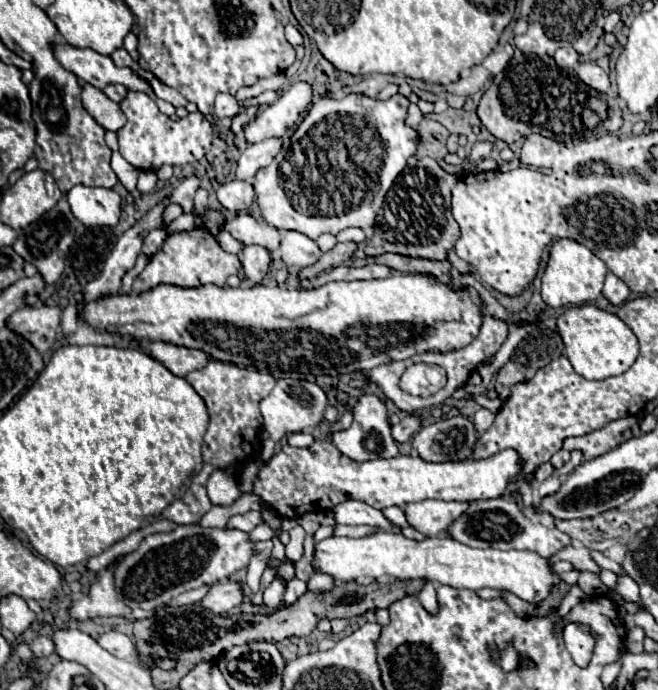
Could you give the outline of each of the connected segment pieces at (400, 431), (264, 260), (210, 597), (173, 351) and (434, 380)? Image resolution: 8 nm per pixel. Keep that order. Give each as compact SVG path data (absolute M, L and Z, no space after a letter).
M416 413L406 415L398 425L392 425L392 437L394 437L398 443L404 443L404 441L408 441L420 427L422 427L422 419L420 419Z
M248 245L242 249L242 267L244 275L252 283L262 283L262 279L268 275L270 267L270 253L264 247Z
M214 583L210 591L202 597L200 605L216 615L230 611L242 603L242 587L238 583Z
M142 341L144 349L150 349L150 355L156 357L166 369L170 369L178 377L186 377L190 371L202 369L208 363L208 355L200 349L176 347L162 341Z
M412 365L400 379L400 387L412 395L432 395L436 393L440 387L444 387L446 383L446 375L444 369L436 367L436 365Z

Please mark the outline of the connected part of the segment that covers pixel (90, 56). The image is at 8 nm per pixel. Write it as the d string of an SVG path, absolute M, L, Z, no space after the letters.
M56 41L54 55L64 69L72 71L76 77L84 79L86 83L94 85L96 89L104 89L110 83L122 83L126 89L144 91L152 99L156 99L148 81L140 79L128 67L116 67L110 57L104 57L92 49L82 49L82 47L74 47L70 43Z

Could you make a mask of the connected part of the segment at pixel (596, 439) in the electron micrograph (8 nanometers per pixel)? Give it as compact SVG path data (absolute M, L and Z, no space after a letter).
M622 417L588 435L582 435L576 439L566 439L564 449L568 449L568 451L578 449L578 451L582 451L582 461L590 461L594 457L600 457L600 455L616 449L624 439L624 431L632 429L636 425L638 425L636 417Z

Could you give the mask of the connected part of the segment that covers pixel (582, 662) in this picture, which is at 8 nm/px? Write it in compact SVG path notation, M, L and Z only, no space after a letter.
M576 623L566 625L564 627L564 641L566 641L566 649L572 655L574 663L580 667L586 667L590 663L592 647L594 647L594 639L592 639L588 627L576 625Z

